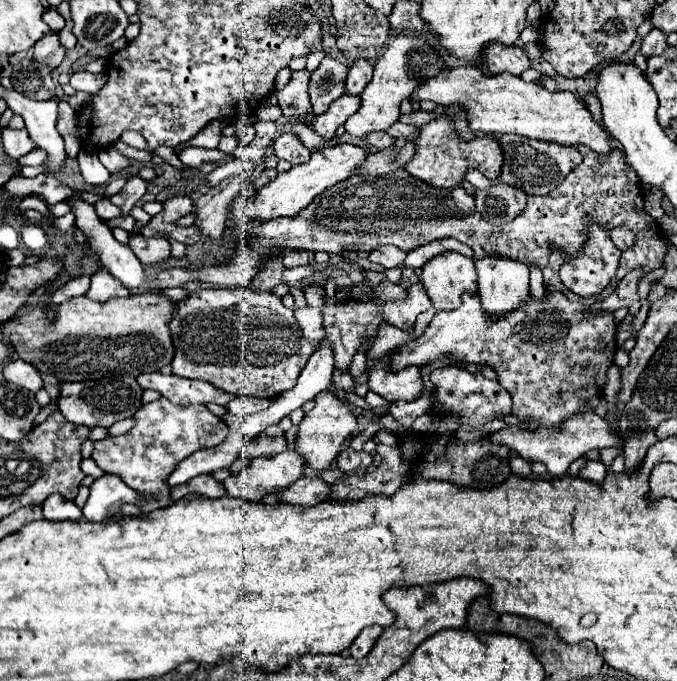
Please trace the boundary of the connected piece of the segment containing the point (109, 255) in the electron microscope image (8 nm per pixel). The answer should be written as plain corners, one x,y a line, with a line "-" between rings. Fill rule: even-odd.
70,196
68,200
76,216
76,226
84,230
88,244
92,244
92,248
100,254
102,266
106,266
126,288
140,288
146,284
144,266
128,246
114,240
110,228
94,212
94,206
82,202
76,196

